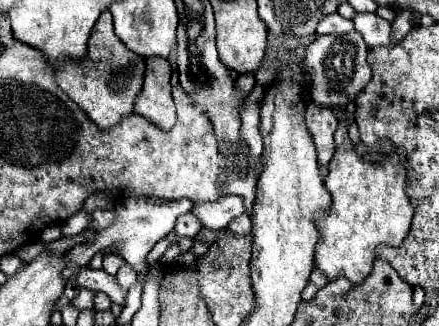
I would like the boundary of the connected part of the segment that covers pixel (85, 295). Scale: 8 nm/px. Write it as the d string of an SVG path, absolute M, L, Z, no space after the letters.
M79 290L77 292L77 296L71 300L71 304L75 306L75 308L79 308L79 310L85 310L85 308L93 308L93 298L95 298L95 294L93 294L93 290Z

